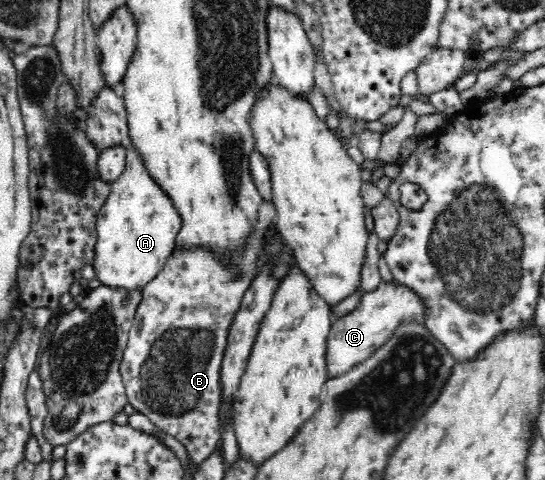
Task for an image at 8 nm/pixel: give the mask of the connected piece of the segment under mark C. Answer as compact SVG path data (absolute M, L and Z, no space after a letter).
M382 281L373 291L361 292L355 309L343 317L334 319L327 334L324 353L327 379L342 376L353 366L367 359L367 356L390 338L392 331L401 322L415 320L424 323L423 308L420 299L407 286L395 284L394 281Z

